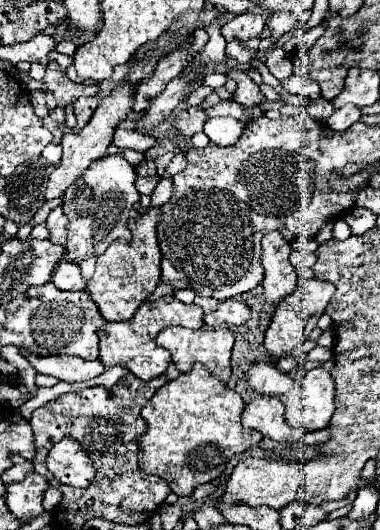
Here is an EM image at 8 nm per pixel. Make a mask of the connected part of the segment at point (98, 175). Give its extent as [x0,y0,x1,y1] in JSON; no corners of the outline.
[63,154,139,264]

